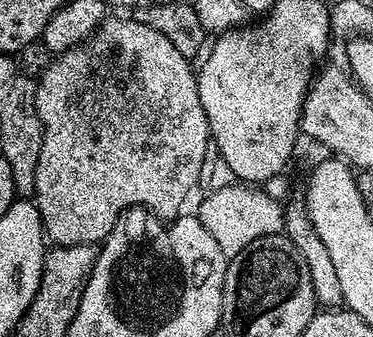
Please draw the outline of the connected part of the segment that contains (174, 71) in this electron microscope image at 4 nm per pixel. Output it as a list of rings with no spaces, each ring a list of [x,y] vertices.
[[[113,16],[102,22],[89,40],[63,48],[59,53],[62,54],[43,71],[42,77],[37,78],[38,90],[34,96],[43,134],[40,163],[36,163],[36,187],[32,200],[42,216],[42,227],[47,238],[55,246],[97,246],[106,240],[118,218],[128,209],[148,209],[159,219],[173,219],[179,216],[185,210],[182,208],[185,207],[190,192],[197,187],[198,180],[202,177],[202,168],[206,165],[206,152],[211,152],[212,149],[208,115],[204,115],[204,103],[200,103],[198,75],[195,66],[190,66],[193,65],[191,58],[180,55],[180,51],[176,51],[176,47],[172,47],[170,40],[160,35],[160,31],[152,31],[152,27],[140,23],[137,19],[130,18],[129,21],[126,17]]]

